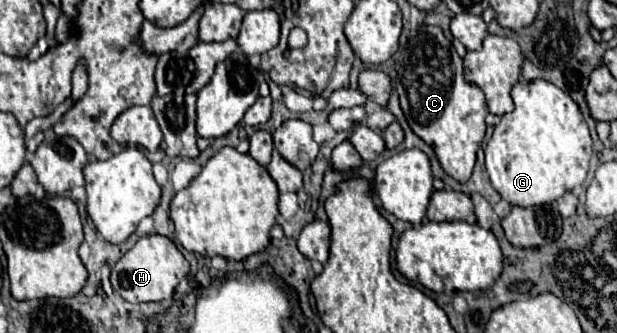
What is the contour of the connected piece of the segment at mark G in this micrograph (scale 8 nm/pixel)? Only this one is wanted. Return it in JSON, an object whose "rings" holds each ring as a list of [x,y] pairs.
{"rings":[[[535,79],[531,83],[519,81],[511,89],[511,97],[515,103],[513,113],[501,117],[499,125],[493,131],[493,137],[485,147],[485,165],[487,165],[489,179],[493,187],[499,191],[499,195],[511,205],[533,207],[533,205],[553,203],[563,193],[581,185],[587,175],[591,145],[593,145],[587,123],[577,103],[549,81],[543,81],[543,79]]]}

